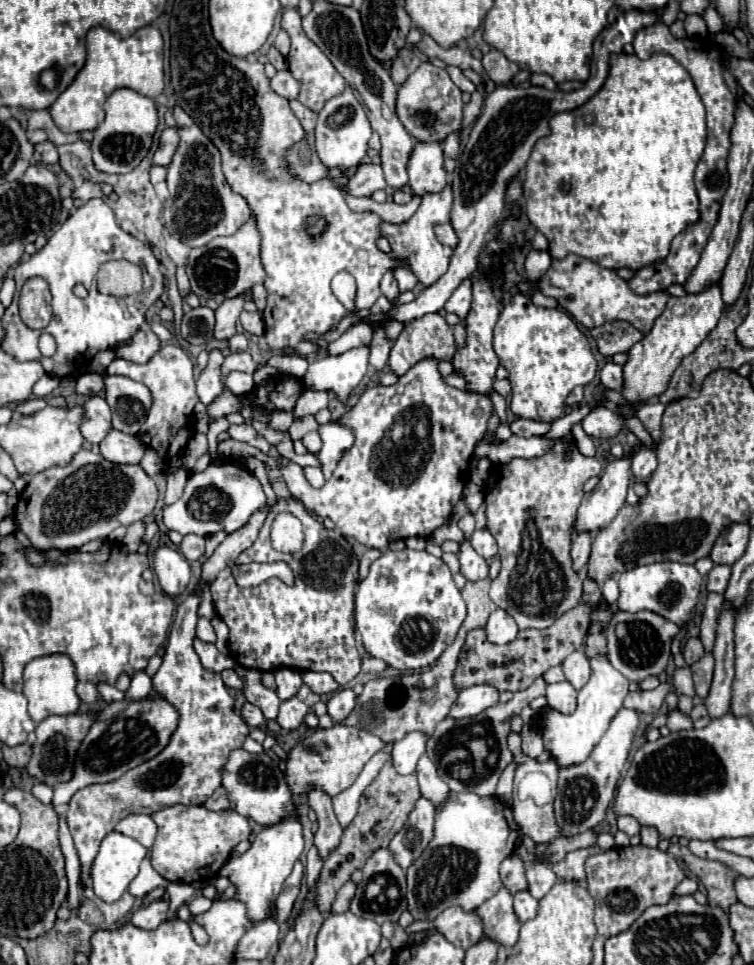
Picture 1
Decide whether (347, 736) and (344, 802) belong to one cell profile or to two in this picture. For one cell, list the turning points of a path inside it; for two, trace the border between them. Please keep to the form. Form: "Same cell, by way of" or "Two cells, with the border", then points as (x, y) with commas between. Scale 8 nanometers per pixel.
Two cells, with the border (332, 798), (345, 791), (345, 789), (349, 789), (355, 783), (363, 767), (377, 751), (382, 750), (385, 742)

